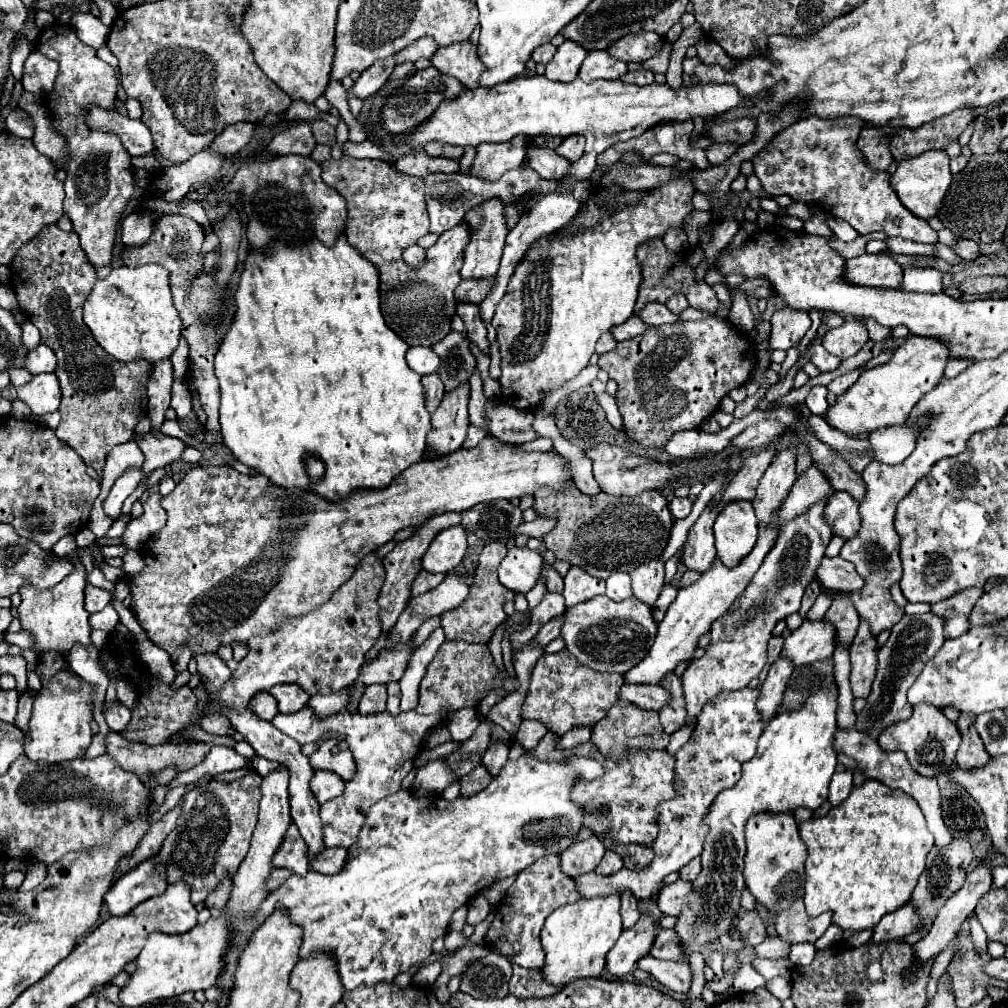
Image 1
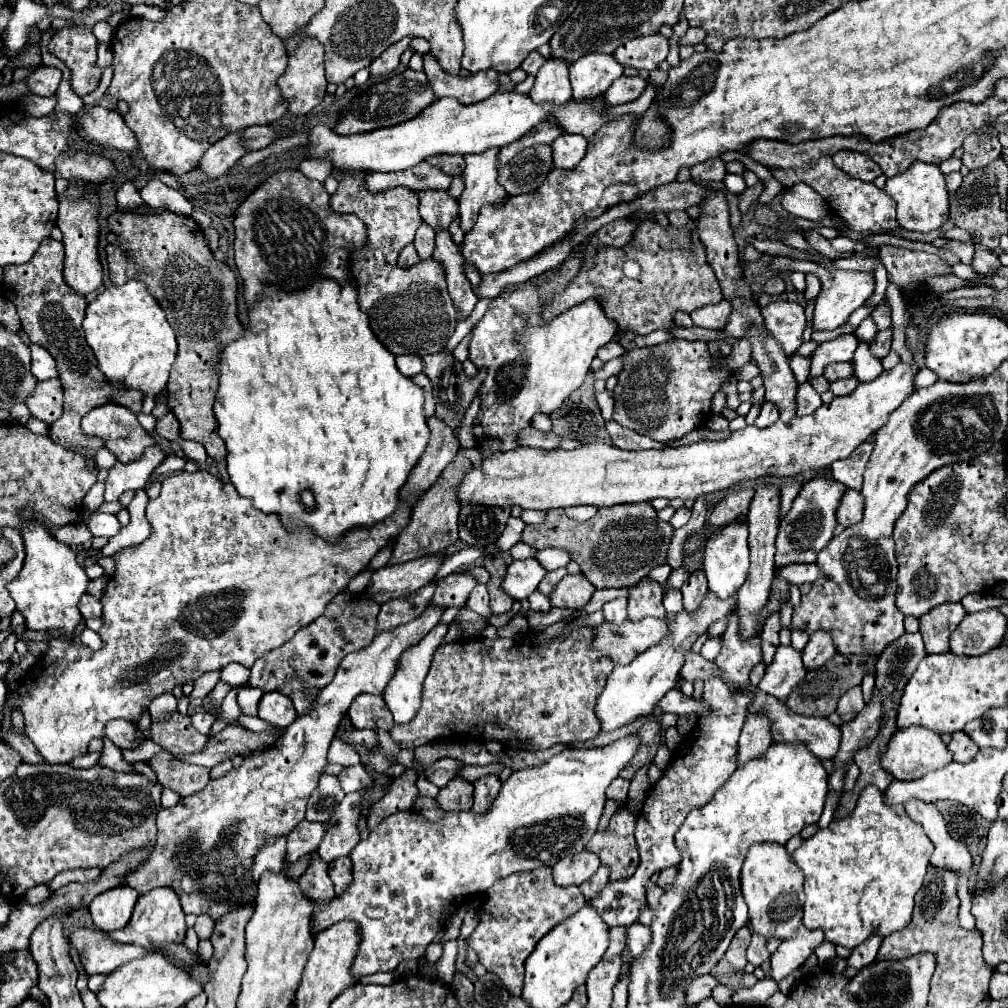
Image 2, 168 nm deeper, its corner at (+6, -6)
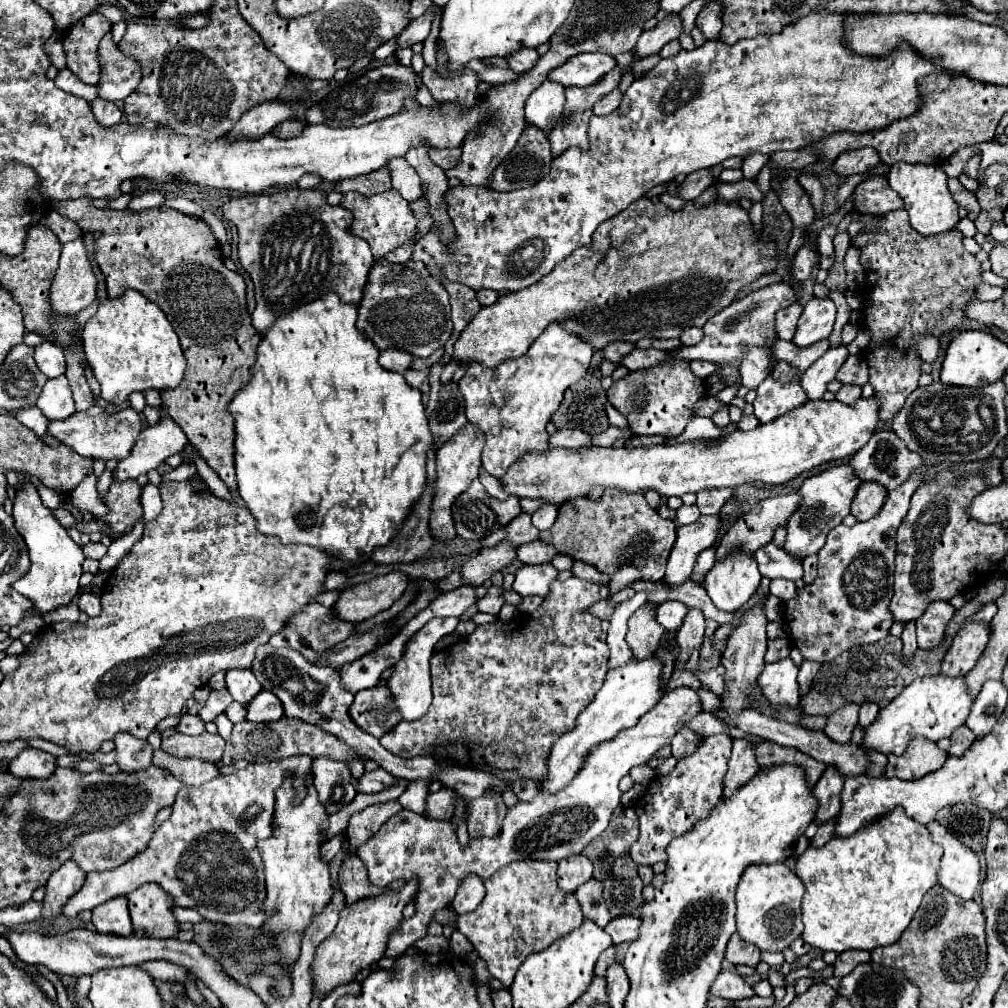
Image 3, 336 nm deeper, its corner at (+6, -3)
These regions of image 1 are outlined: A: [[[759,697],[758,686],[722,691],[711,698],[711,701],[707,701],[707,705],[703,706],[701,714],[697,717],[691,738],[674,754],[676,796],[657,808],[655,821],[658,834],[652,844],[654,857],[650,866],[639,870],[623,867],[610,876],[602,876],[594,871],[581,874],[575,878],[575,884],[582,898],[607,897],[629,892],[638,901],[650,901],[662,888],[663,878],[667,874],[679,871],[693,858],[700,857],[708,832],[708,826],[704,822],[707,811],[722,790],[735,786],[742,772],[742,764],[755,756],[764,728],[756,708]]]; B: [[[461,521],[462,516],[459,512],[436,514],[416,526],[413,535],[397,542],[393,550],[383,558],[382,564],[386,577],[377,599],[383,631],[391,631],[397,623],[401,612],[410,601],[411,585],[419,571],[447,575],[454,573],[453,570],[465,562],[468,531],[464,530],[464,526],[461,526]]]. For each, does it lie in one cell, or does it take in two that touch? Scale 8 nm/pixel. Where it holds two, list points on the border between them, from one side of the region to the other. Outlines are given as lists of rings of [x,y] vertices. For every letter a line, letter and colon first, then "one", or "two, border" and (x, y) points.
A: one
B: two, border (460, 525), (450, 525), (430, 542), (420, 558), (420, 567), (422, 569)

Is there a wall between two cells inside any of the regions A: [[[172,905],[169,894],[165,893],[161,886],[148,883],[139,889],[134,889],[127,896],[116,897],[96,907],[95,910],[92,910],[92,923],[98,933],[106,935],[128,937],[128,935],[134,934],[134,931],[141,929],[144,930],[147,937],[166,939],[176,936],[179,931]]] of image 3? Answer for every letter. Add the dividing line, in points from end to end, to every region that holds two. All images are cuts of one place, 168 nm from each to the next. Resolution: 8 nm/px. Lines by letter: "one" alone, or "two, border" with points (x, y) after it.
A: two, border (126, 896), (130, 921), (135, 930)

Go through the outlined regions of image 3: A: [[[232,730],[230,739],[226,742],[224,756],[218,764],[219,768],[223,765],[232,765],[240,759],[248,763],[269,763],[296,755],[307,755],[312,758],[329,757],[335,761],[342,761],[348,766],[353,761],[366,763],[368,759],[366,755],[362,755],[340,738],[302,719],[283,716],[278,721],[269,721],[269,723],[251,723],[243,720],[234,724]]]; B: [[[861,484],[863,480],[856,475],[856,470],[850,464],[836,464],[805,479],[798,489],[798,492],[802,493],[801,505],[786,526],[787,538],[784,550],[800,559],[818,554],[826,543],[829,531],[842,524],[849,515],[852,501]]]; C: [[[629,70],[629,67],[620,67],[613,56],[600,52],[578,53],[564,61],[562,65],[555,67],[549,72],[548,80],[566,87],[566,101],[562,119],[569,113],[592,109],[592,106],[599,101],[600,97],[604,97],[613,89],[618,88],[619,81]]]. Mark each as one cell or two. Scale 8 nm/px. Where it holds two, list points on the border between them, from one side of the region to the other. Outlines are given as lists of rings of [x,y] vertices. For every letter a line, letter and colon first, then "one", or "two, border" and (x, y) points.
A: one
B: one
C: two, border (617, 65), (591, 84), (586, 86), (571, 85), (566, 88)

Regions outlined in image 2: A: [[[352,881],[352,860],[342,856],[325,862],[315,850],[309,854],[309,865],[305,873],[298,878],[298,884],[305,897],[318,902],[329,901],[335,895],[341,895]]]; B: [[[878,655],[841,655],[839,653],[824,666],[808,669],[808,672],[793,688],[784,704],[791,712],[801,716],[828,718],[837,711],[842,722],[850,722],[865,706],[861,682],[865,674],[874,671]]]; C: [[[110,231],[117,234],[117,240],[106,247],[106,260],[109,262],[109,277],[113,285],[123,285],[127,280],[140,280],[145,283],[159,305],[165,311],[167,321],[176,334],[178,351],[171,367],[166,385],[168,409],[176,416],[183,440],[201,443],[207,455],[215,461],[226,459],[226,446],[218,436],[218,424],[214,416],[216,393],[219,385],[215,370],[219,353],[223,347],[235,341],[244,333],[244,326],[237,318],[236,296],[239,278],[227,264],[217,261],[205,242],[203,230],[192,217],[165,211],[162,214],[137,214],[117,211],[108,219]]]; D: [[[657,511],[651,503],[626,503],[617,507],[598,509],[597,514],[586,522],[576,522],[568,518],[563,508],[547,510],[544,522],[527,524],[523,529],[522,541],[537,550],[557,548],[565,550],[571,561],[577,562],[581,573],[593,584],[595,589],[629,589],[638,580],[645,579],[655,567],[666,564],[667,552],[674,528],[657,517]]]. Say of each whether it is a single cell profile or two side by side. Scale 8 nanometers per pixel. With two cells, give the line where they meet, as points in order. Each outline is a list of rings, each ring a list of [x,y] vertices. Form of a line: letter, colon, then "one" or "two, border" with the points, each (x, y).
A: two, border (328, 863), (328, 878), (332, 882), (333, 890), (336, 894)
B: two, border (859, 685), (851, 687), (837, 701), (836, 710)
C: one
D: one

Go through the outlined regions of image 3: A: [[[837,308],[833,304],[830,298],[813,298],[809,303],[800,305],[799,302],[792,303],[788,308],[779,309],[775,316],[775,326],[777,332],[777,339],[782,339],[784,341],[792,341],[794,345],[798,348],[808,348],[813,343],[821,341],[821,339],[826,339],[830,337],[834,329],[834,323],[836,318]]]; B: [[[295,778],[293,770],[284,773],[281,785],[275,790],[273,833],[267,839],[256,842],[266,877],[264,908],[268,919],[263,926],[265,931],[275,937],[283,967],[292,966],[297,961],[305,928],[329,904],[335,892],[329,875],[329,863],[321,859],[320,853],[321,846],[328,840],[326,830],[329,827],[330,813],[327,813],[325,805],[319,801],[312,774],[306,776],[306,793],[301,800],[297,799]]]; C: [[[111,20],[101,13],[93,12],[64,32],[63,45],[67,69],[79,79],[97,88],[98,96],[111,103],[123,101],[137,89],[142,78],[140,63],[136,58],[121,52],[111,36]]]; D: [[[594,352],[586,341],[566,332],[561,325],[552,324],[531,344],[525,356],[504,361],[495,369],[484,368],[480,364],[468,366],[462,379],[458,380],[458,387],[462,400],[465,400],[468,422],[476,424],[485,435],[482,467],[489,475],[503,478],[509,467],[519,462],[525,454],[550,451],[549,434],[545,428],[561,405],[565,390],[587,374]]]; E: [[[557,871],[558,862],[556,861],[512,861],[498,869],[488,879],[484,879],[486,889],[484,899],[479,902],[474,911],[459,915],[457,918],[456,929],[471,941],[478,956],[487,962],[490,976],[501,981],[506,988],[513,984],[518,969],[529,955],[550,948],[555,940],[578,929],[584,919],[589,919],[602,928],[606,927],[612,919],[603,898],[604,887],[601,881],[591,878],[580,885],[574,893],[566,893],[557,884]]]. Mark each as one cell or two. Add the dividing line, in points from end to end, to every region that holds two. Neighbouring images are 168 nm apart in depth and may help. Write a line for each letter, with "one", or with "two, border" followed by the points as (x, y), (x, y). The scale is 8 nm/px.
A: two, border (804, 306), (798, 318), (792, 340)
B: one
C: two, border (109, 32), (100, 39), (96, 48), (100, 71), (94, 85)
D: one
E: two, border (574, 893), (580, 906), (584, 918)

